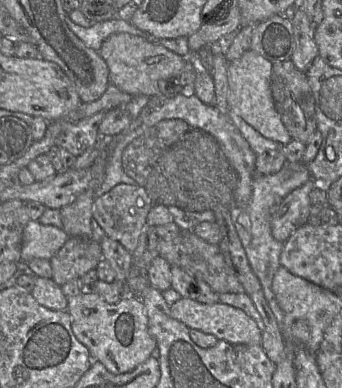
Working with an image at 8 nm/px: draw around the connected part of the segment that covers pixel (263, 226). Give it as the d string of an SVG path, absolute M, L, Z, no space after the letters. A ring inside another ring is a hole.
M179 92L175 95L166 97L164 99L164 102L161 102L161 105L159 107L154 107L149 115L147 115L144 118L144 121L142 124L136 128L134 131L127 133L126 135L121 136L121 134L118 134L117 136L111 136L109 137L109 157L107 161L107 165L105 168L105 176L102 181L102 183L95 189L95 199L104 193L108 192L110 189L112 189L114 186L118 184L129 184L129 185L136 185L136 181L133 180L131 177L129 177L122 168L122 154L124 149L137 137L141 136L145 131L147 131L149 128L156 125L158 122L166 119L181 119L184 120L191 129L197 128L204 130L211 134L219 143L220 148L222 149L224 155L229 160L231 166L234 168L234 170L237 173L237 184L236 187L233 190L233 197L232 197L232 204L230 209L230 217L231 221L235 227L236 236L239 239L239 241L242 243L250 267L254 274L259 279L262 290L264 293L264 297L271 308L276 322L278 326L281 329L282 333L282 325L283 325L283 312L278 305L273 290L272 290L272 281L273 277L278 270L280 265L280 256L281 252L283 250L283 244L280 241L277 241L272 233L271 233L271 220L273 211L276 207L276 205L291 191L294 189L302 186L306 182L308 182L311 179L311 175L309 170L307 169L307 164L300 164L295 166L293 169L290 168L282 168L280 171L274 173L274 174L267 174L267 175L261 175L256 172L255 168L255 162L256 162L256 156L257 154L252 150L250 147L248 141L242 136L238 128L233 124L231 119L227 114L221 113L216 107L205 104L202 102L193 92Z

